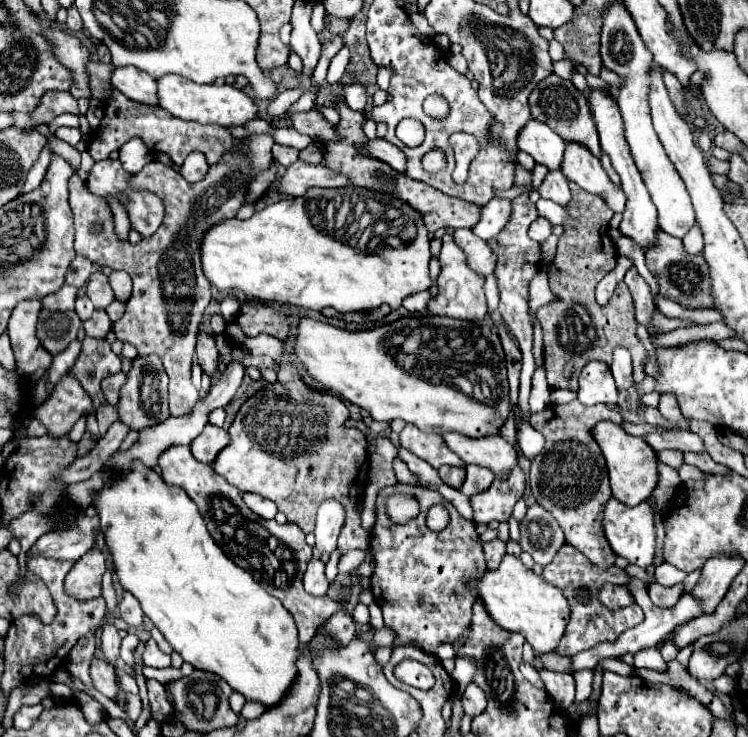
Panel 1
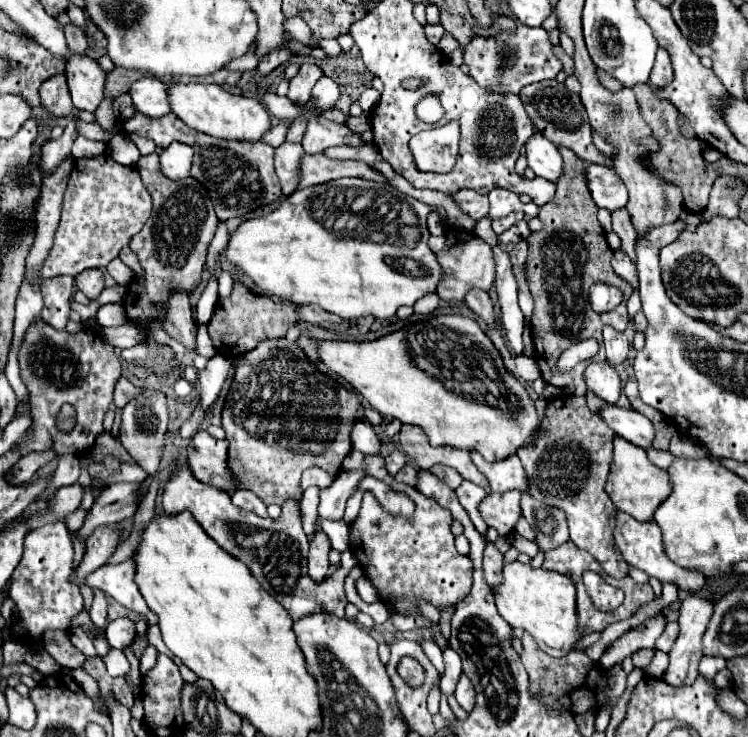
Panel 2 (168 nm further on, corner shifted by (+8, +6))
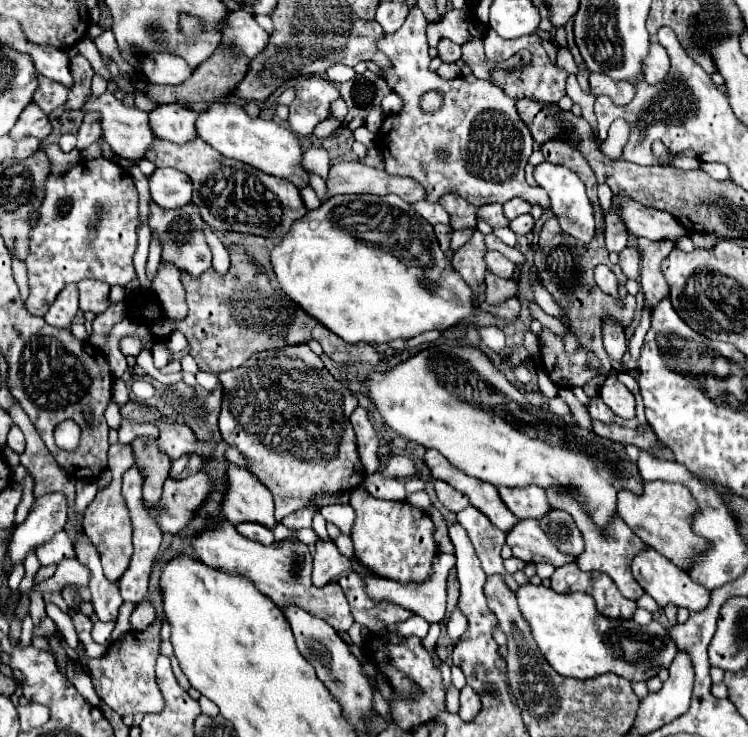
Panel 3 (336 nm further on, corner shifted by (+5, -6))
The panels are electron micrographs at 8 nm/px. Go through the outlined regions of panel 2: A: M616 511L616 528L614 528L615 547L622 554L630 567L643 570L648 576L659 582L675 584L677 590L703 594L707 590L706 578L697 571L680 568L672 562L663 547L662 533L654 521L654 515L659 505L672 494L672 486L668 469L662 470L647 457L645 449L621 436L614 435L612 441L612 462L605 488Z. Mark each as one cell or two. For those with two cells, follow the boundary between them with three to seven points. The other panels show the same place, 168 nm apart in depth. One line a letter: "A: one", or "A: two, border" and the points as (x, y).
A: two, border (617, 511), (625, 511), (639, 521), (653, 521)

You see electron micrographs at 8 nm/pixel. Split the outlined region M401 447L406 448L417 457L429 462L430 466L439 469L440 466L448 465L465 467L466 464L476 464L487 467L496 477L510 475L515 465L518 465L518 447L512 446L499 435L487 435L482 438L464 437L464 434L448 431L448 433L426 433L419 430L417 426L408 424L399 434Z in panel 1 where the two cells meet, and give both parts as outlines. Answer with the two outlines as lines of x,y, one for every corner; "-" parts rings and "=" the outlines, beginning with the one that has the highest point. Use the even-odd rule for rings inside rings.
407,423
399,434
399,440
401,440
401,447
429,462
435,469
443,465
466,466
457,454
447,448
440,434
422,432
417,426
=
448,431
442,433
447,448
457,454
465,464
487,467
496,477
510,475
518,465
518,447
512,446
499,435
487,435
482,438
464,437
464,434

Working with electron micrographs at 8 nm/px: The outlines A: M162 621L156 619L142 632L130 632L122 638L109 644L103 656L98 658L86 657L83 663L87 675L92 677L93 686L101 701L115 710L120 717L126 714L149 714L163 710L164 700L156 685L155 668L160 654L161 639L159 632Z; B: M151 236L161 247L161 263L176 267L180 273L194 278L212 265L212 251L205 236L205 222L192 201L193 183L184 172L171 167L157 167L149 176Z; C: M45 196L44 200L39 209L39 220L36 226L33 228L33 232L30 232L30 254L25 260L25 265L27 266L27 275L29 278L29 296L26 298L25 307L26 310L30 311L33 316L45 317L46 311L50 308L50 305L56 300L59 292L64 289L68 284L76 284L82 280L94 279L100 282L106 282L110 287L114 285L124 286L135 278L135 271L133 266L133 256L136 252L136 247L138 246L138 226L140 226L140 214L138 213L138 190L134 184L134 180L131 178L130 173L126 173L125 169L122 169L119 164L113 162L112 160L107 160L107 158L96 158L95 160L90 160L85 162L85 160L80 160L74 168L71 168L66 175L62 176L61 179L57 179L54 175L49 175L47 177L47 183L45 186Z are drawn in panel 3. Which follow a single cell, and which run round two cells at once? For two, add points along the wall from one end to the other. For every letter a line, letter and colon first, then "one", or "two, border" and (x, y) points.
A: one
B: two, border (151, 196), (160, 206), (166, 208), (179, 207), (191, 201)
C: one

